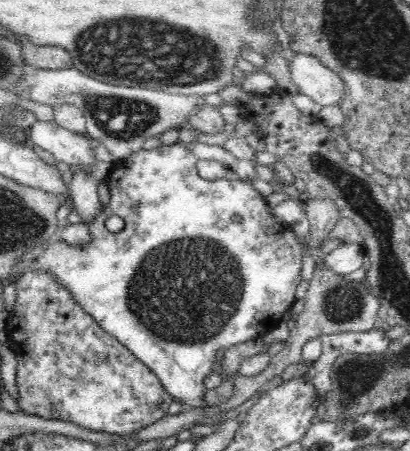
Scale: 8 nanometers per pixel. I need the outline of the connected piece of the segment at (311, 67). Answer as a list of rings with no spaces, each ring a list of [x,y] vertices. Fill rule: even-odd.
[[[294,52],[289,60],[289,76],[297,85],[298,93],[322,107],[337,105],[345,94],[341,77],[311,54]]]

